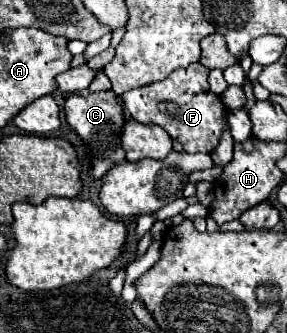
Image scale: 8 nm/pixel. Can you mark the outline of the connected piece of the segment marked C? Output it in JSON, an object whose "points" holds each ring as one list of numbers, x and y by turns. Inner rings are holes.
{"points":[[113,91,105,93,85,93,71,95,65,101,67,123,79,133,79,137,89,145,89,155,93,163,93,177,105,177,105,173,125,161,125,151,121,147,121,127,125,123,125,113,117,103,117,95]]}

